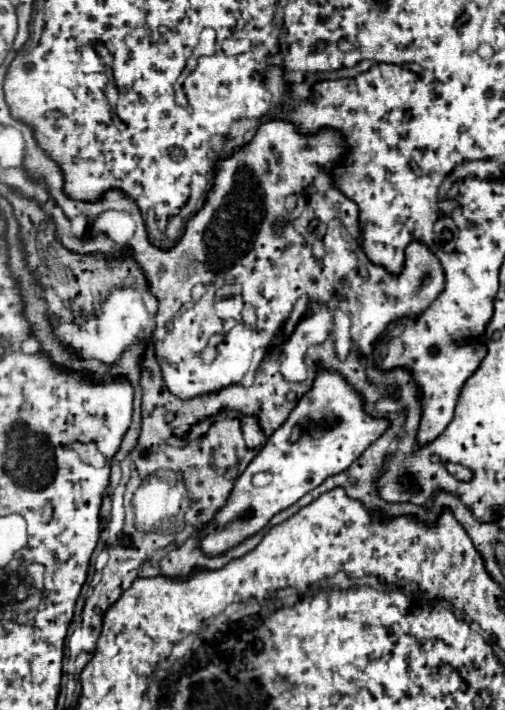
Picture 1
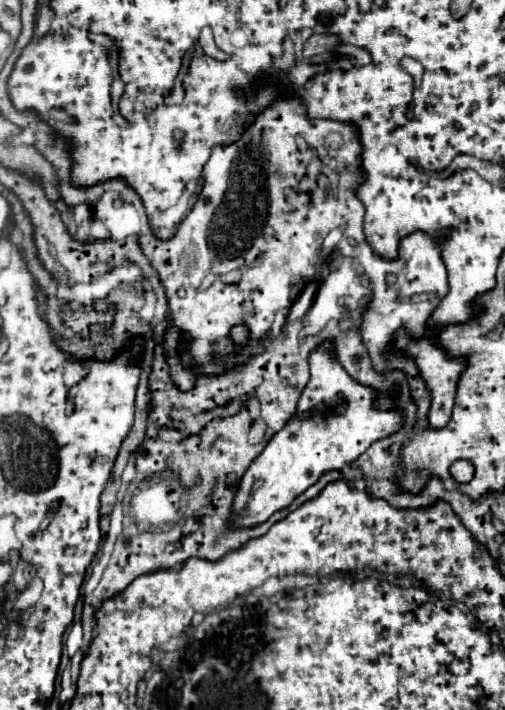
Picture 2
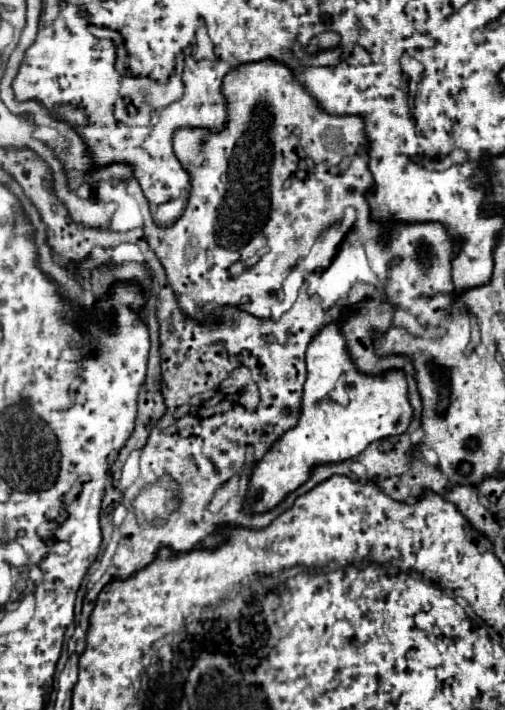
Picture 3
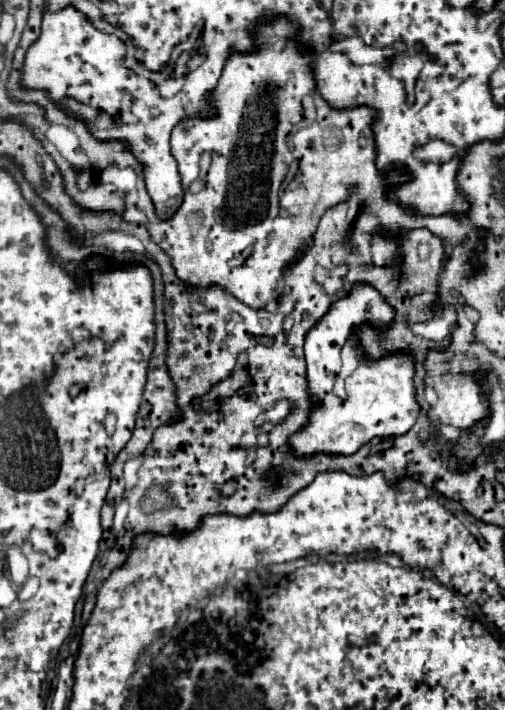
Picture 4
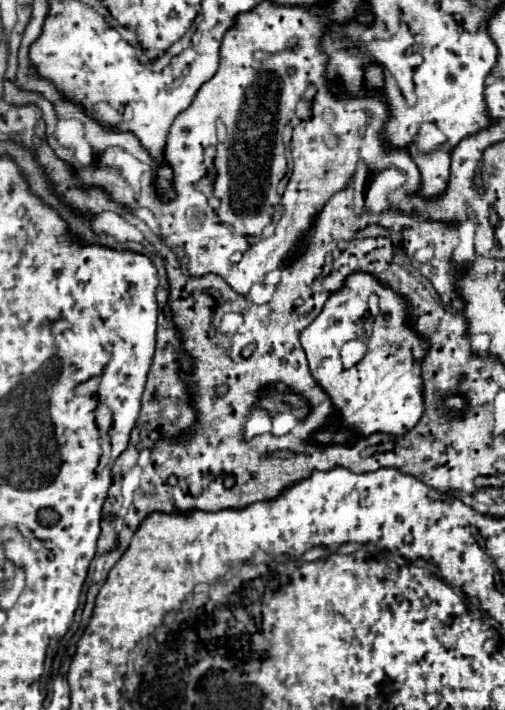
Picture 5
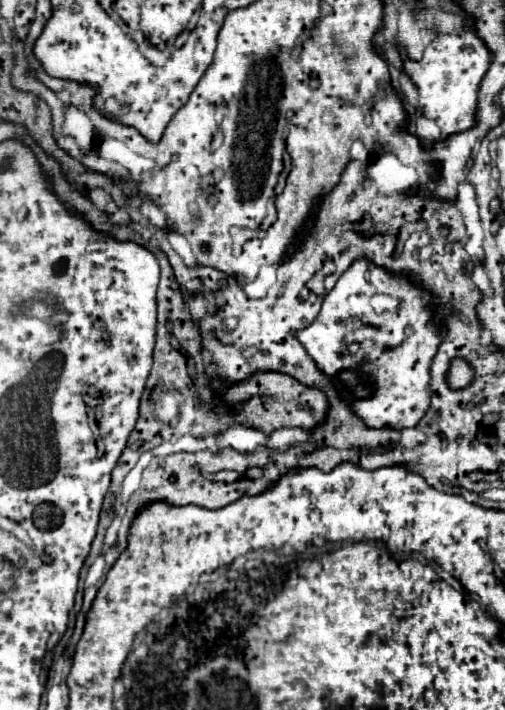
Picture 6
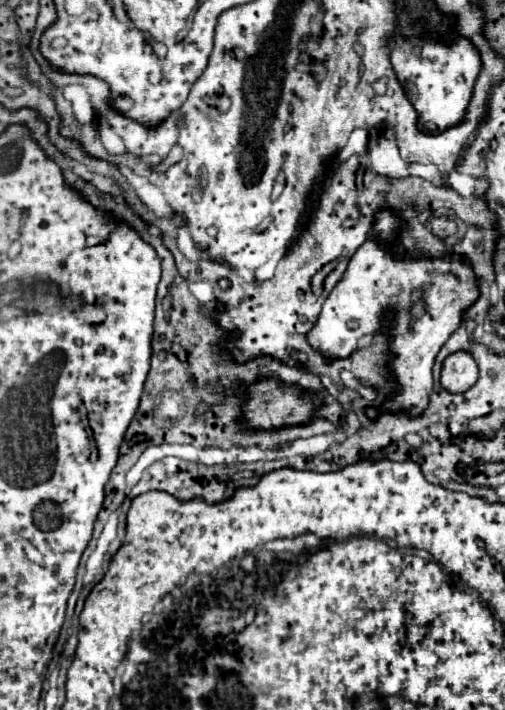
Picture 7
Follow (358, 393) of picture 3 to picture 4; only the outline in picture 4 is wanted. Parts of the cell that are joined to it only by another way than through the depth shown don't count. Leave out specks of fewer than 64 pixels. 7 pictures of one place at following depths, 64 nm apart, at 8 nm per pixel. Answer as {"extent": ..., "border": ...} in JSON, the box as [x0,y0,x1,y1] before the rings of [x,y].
{"extent":[290,284,420,458],"border":[[[354,284],[352,290],[332,302],[330,310],[314,324],[306,334],[304,352],[308,364],[308,388],[314,402],[310,424],[304,426],[290,438],[294,456],[304,458],[312,454],[354,454],[366,442],[376,436],[402,436],[406,434],[418,414],[420,404],[416,402],[414,388],[414,358],[412,354],[388,354],[378,360],[362,358],[362,364],[346,378],[346,398],[340,400],[332,388],[340,374],[340,348],[354,332],[368,324],[372,328],[386,328],[392,324],[396,312],[386,298],[370,284]]]}

